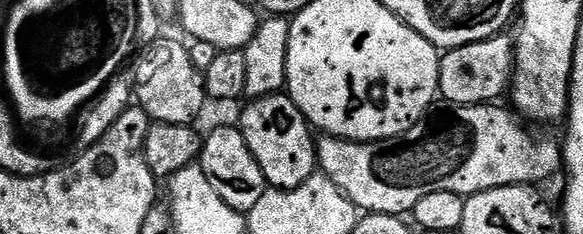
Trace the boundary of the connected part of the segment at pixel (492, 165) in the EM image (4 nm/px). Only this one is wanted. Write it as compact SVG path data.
M444 103L441 106L440 110L437 108L435 111L429 112L419 124L412 125L404 133L399 133L396 137L391 137L385 141L348 141L345 137L321 136L316 141L316 160L319 172L328 176L345 196L353 202L357 210L363 211L365 214L390 213L393 215L411 214L413 207L418 203L418 199L422 199L422 195L430 195L434 191L454 191L454 195L467 199L473 197L476 193L490 191L498 187L540 183L536 181L544 181L547 177L554 176L556 172L558 174L561 172L564 163L561 142L557 138L555 141L552 137L539 137L538 134L524 129L525 122L511 108L508 108L509 110L499 109L501 106L496 103L486 105L453 105L451 103Z

